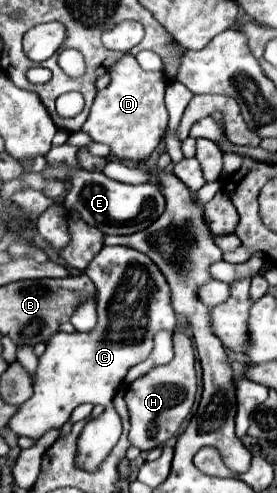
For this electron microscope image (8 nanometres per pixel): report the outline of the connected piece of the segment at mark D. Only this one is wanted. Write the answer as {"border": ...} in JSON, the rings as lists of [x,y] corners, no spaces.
{"border":[[[124,54],[112,70],[110,70],[110,86],[100,90],[90,118],[84,122],[82,132],[86,132],[92,140],[104,142],[110,146],[110,152],[120,160],[134,160],[138,164],[146,162],[154,148],[160,144],[160,136],[168,128],[168,110],[164,106],[164,90],[166,82],[162,72],[146,72],[140,68],[134,56]]]}

